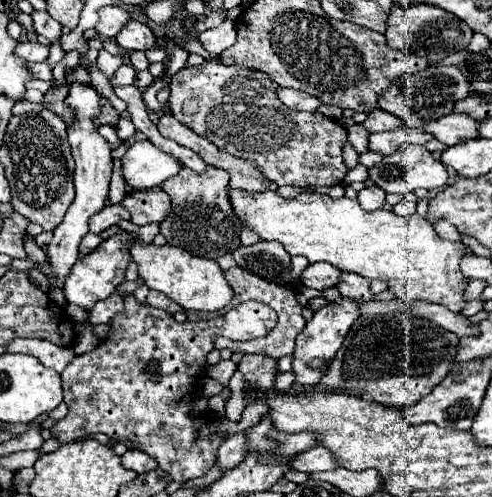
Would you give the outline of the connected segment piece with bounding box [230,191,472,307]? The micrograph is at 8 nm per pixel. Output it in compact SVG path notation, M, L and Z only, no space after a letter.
M230 191L232 207L244 225L254 229L260 239L266 241L280 241L290 255L304 255L310 263L326 261L340 271L358 273L366 279L380 279L388 285L388 291L394 293L394 299L402 301L404 305L412 305L414 301L428 301L438 305L456 305L464 301L464 289L468 279L460 271L462 257L470 255L472 249L462 241L446 241L436 235L432 223L424 215L412 215L408 219L396 215L388 209L378 211L364 211L358 199L330 199L318 193L302 193L294 199L284 199L276 191L264 191L256 195L246 195L238 191Z

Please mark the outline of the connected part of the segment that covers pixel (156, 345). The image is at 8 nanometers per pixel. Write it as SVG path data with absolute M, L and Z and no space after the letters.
M134 295L124 297L124 303L126 303L124 311L110 321L108 337L102 339L100 345L90 353L74 357L62 371L60 377L64 403L68 405L68 415L56 421L50 433L60 443L72 443L94 433L106 433L114 441L130 439L136 443L138 449L154 457L158 465L166 473L170 473L172 481L188 481L202 477L206 475L208 469L214 467L216 449L222 443L222 439L210 431L208 417L190 415L194 405L192 391L196 385L196 375L200 367L206 363L206 355L214 349L214 337L222 335L232 341L248 341L262 337L270 329L274 329L276 313L268 305L262 305L258 301L246 301L234 307L232 311L208 321L178 323L170 313L144 305Z

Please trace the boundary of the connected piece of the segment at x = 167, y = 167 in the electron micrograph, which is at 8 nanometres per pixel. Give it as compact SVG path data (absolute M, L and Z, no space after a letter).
M150 141L134 143L122 157L122 177L130 189L150 189L174 177L182 163L154 147Z

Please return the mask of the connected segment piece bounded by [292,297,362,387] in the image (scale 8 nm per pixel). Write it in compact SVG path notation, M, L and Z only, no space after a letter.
M338 299L338 301L330 301L328 305L320 307L312 319L306 323L304 331L296 337L296 349L294 349L294 373L296 373L296 383L300 385L306 385L306 387L312 387L312 385L318 385L322 375L326 373L326 369L310 369L308 363L310 359L314 357L322 357L324 361L332 361L334 359L334 353L342 347L344 343L344 337L350 329L350 325L360 317L360 305L362 301L358 299Z

